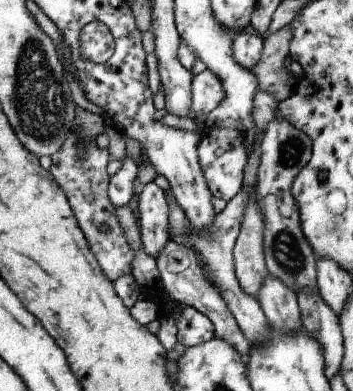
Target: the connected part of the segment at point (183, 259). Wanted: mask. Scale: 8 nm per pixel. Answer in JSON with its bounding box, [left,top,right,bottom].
[155,241,250,373]

